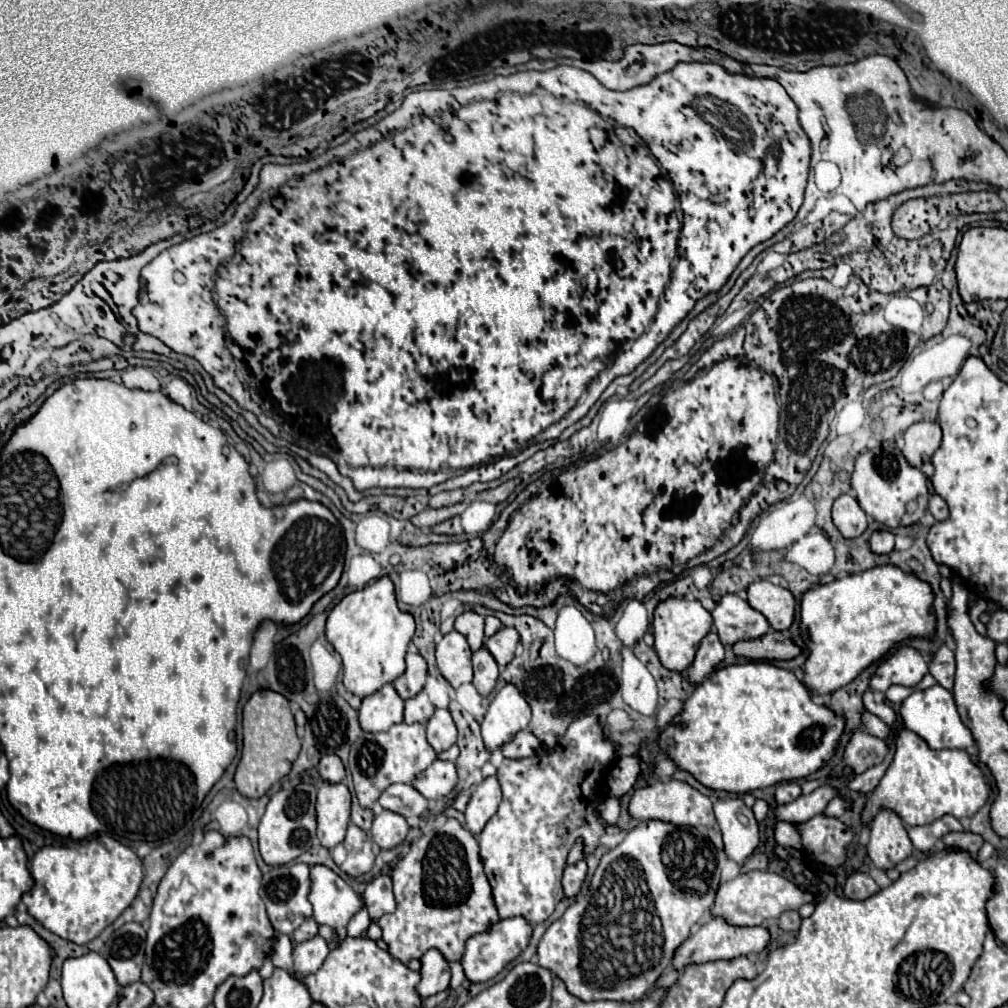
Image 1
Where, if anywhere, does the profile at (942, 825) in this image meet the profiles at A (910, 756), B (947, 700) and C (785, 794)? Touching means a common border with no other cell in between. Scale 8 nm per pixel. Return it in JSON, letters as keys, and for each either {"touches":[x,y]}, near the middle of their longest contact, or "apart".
{"A":{"touches":[936,819]},"B":"apart","C":"apart"}

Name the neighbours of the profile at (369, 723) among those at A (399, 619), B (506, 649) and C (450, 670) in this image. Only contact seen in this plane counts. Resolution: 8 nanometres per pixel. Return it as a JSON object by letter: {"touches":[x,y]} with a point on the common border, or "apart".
{"A":{"touches":[377,689]},"B":"apart","C":"apart"}

